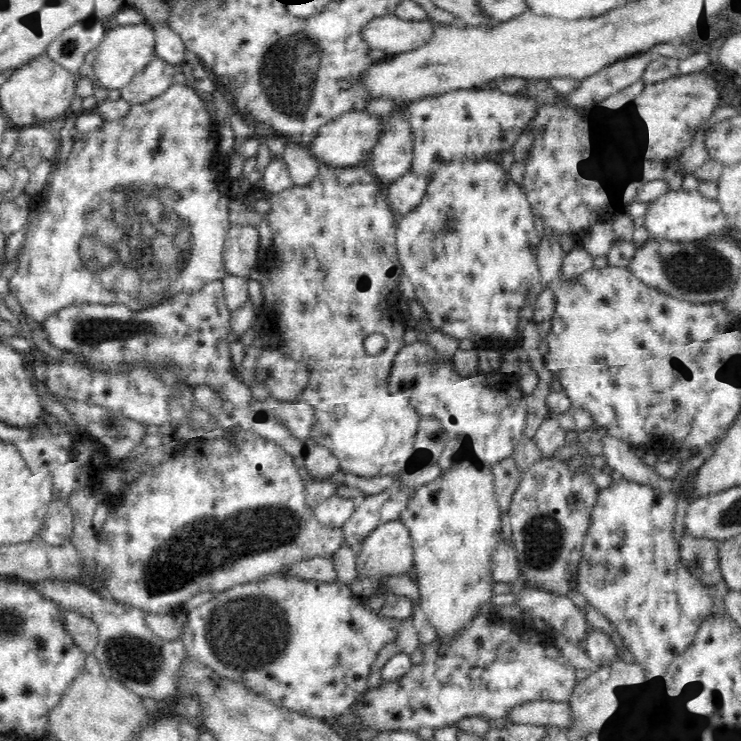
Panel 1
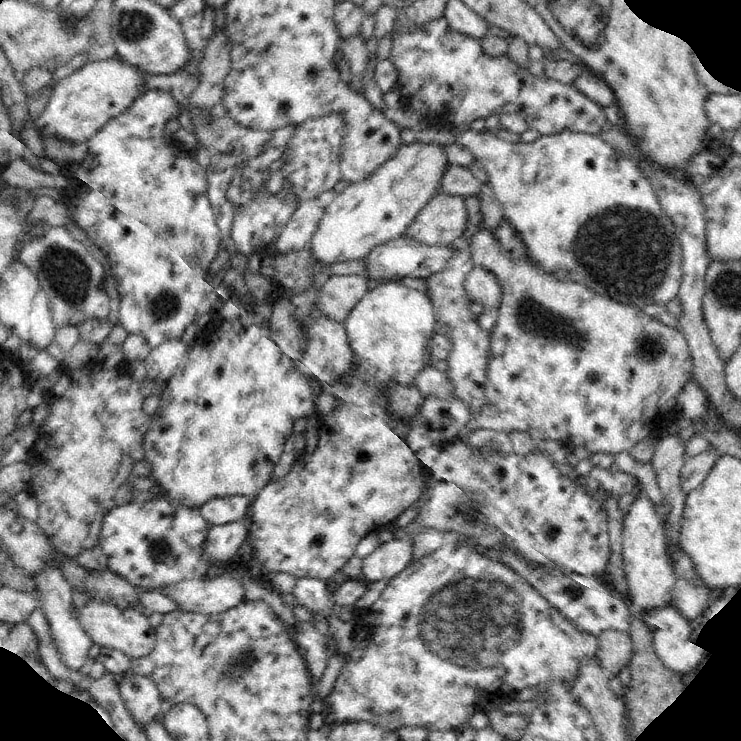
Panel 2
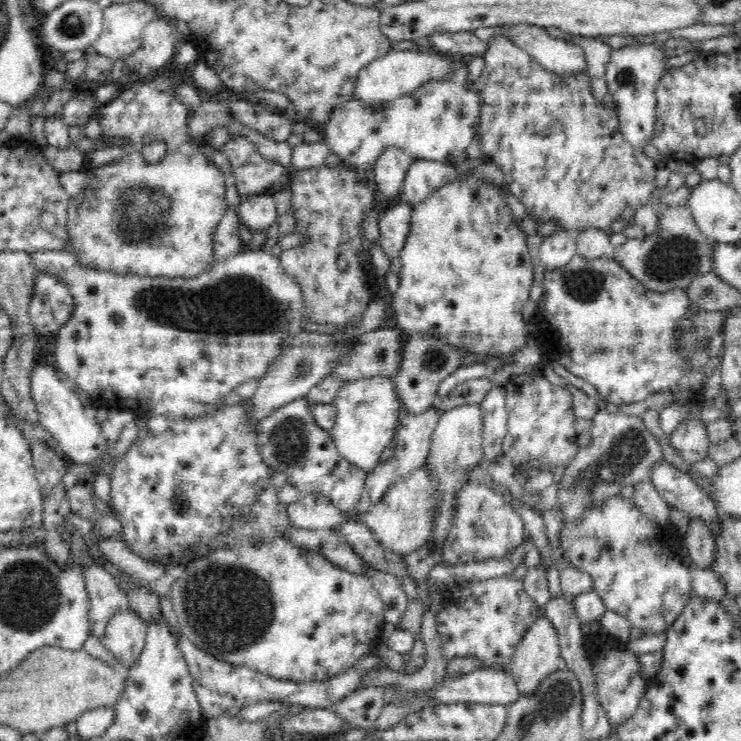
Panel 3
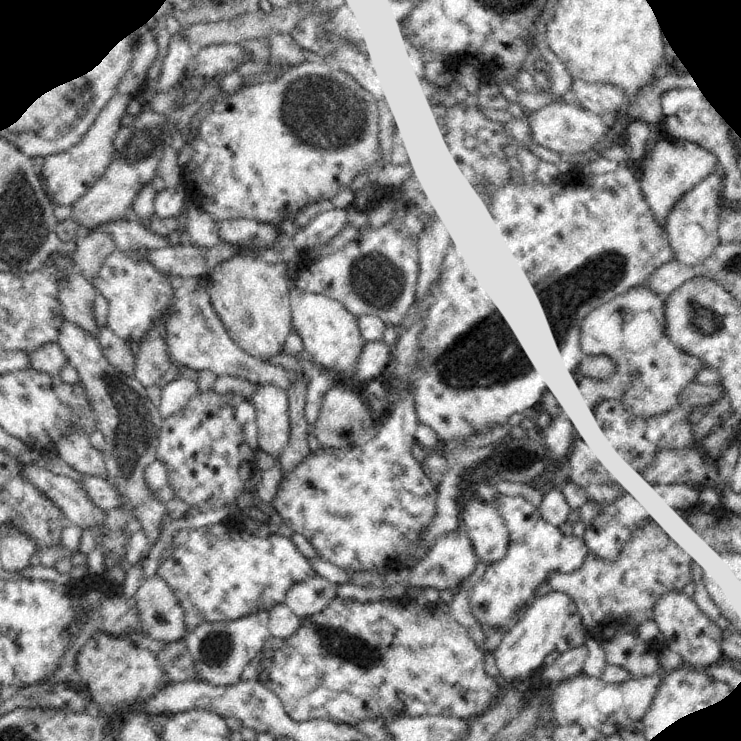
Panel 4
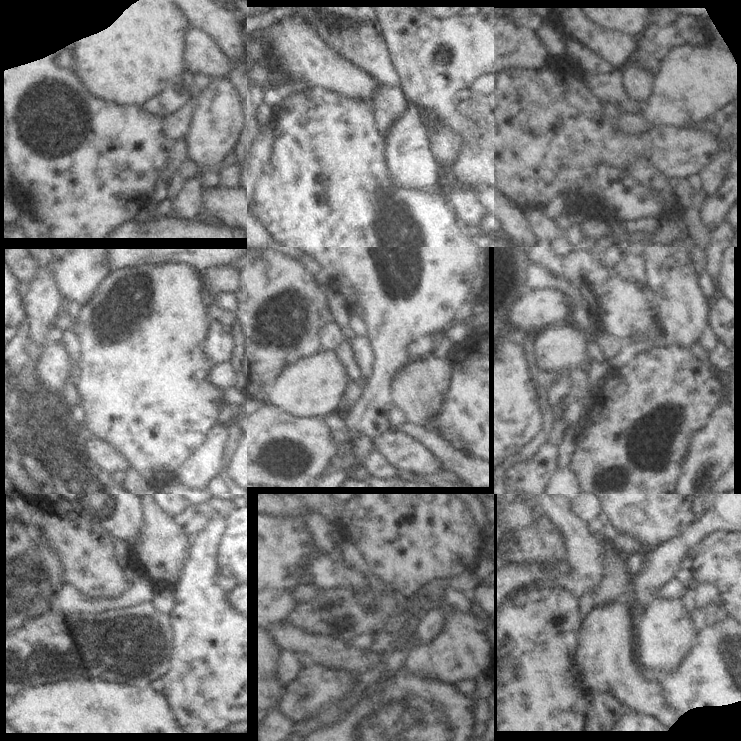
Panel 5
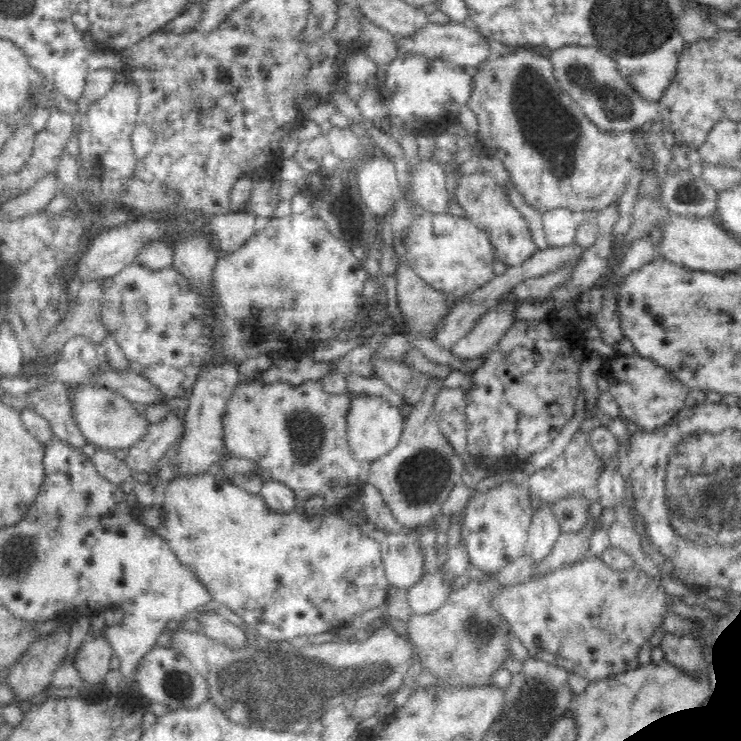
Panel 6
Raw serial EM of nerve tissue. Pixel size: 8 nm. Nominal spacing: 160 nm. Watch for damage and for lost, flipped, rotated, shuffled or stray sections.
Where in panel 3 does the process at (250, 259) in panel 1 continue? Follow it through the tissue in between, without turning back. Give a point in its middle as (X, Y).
(260, 214)

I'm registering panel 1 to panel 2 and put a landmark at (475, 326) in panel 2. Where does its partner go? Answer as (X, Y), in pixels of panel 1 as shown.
(310, 474)

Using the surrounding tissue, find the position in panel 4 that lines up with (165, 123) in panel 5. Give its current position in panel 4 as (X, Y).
(546, 90)

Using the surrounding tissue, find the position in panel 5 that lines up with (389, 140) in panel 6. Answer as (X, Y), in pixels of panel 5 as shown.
(581, 296)

